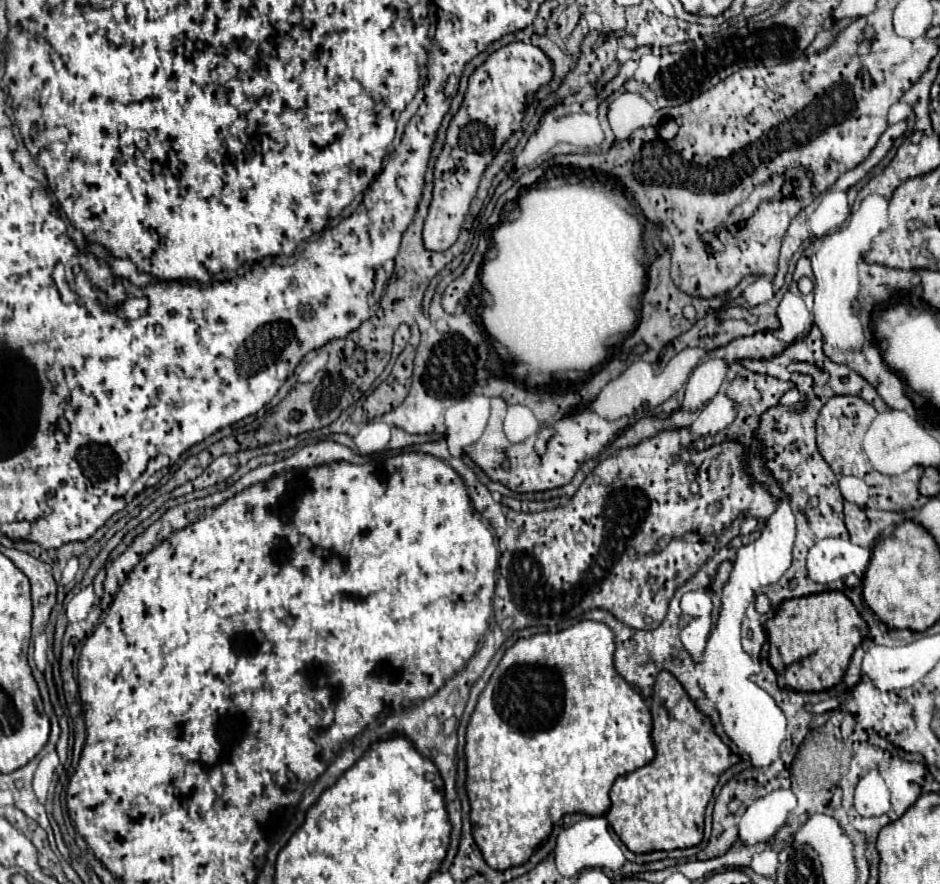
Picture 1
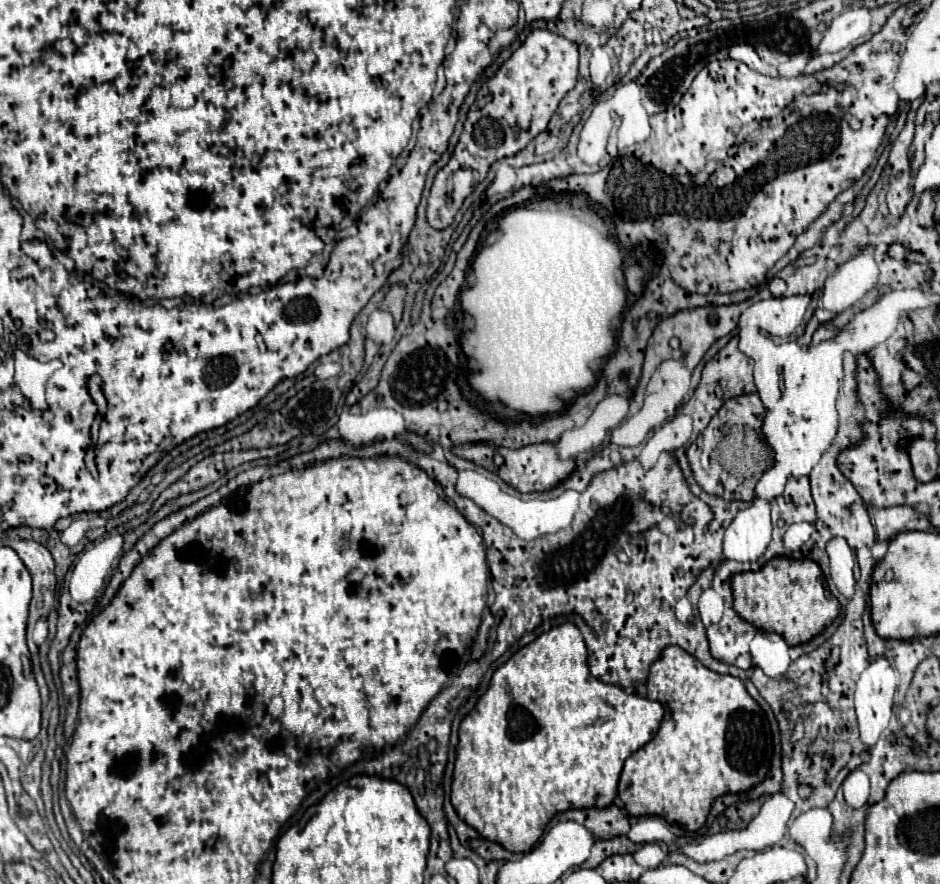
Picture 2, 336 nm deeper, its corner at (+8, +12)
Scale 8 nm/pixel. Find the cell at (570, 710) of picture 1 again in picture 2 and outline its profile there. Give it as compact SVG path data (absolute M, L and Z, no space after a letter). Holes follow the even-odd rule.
M563 622L517 650L497 668L487 692L461 720L451 804L459 818L483 838L501 844L509 852L525 854L539 841L557 812L591 806L607 808L613 802L625 758L657 734L663 714L659 702L593 678L583 634L573 622Z

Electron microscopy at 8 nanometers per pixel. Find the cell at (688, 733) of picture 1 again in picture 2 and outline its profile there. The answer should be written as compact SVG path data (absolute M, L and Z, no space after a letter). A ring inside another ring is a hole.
M665 648L651 664L647 698L665 702L667 712L655 738L625 760L617 796L631 816L661 816L673 826L697 832L715 798L763 782L779 742L739 678L705 668L681 648Z

